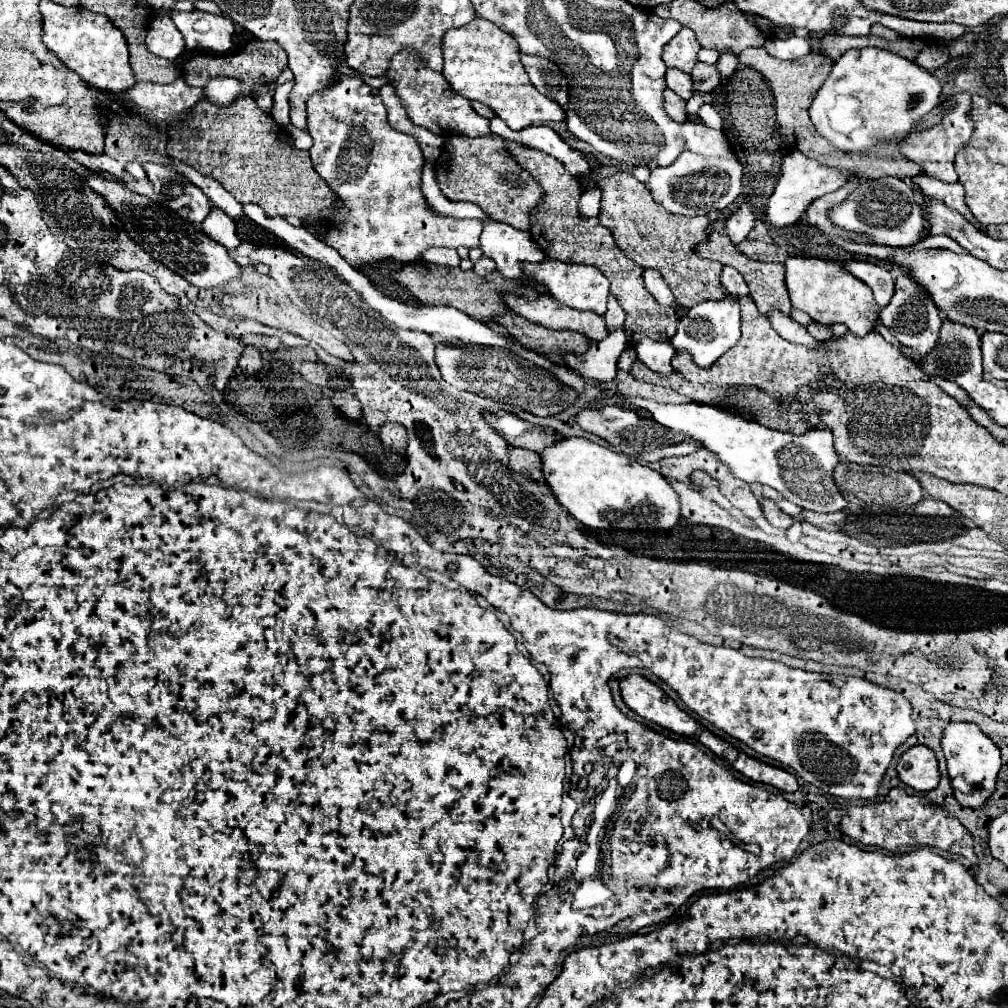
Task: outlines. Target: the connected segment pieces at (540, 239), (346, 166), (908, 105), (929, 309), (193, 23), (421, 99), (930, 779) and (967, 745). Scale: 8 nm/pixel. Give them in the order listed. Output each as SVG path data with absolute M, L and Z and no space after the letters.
M508 143L506 145L508 153L516 157L516 163L522 165L532 177L538 181L542 187L542 199L538 201L538 209L532 209L532 229L530 235L532 239L540 245L540 249L546 253L548 259L556 259L562 263L584 263L584 265L594 265L598 267L604 277L610 281L610 289L620 301L622 309L626 311L626 323L624 329L628 333L628 343L636 343L644 337L650 339L662 339L668 341L676 333L678 327L678 317L672 309L664 309L662 305L656 303L656 299L646 291L642 273L644 269L630 261L614 243L612 233L600 223L598 217L582 217L578 211L578 201L580 195L584 193L584 183L580 177L572 177L564 169L564 165L546 155L544 151L530 149L518 143Z
M340 75L336 77L336 85L326 87L324 91L314 93L306 101L308 111L308 131L314 139L310 149L310 159L316 173L328 183L328 187L338 195L332 229L326 231L322 241L334 247L350 265L356 269L364 265L372 265L384 259L396 259L400 263L412 263L422 257L422 253L430 247L478 247L482 221L454 219L436 215L422 191L422 167L424 155L418 141L412 135L400 133L390 127L386 119L386 107L378 89L368 87L358 75Z
M864 47L844 53L810 107L810 119L820 135L844 151L862 151L892 137L910 133L920 117L940 103L938 79L896 53Z
M910 275L896 277L896 293L892 301L880 311L880 321L882 325L890 329L890 333L898 339L900 345L918 351L922 357L924 353L928 353L928 349L932 349L932 345L936 345L936 337L942 325L938 307L934 305L930 295Z
M202 11L172 13L172 21L184 35L188 49L206 49L224 55L234 49L234 23L224 15L210 15Z
M398 53L392 59L388 75L390 75L392 85L396 87L396 93L402 99L402 103L408 111L408 117L412 119L414 125L420 125L436 135L442 135L442 137L452 137L452 135L482 137L482 135L490 133L488 119L474 113L470 107L470 101L456 95L450 89L450 85L444 81L442 73L422 67L416 53Z
M916 745L908 749L898 761L898 777L916 791L932 791L940 783L938 761L932 749Z
M950 723L946 727L946 731L944 731L944 737L942 737L942 749L944 749L946 761L948 761L950 777L964 775L966 781L972 783L978 789L974 795L966 795L966 793L954 791L954 797L958 799L958 803L964 805L964 807L974 807L974 809L982 807L986 803L986 799L996 789L996 777L998 777L998 771L1002 767L1000 749L974 723Z

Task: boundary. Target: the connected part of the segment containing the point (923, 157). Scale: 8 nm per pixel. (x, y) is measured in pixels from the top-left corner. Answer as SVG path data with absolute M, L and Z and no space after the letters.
M956 94L954 99L948 103L948 109L944 113L944 121L932 129L912 133L912 137L908 137L908 141L904 141L902 153L908 155L908 159L912 159L914 163L922 165L926 175L936 177L946 183L954 183L954 181L958 181L956 171L954 171L954 153L960 151L970 141L972 129L974 129L974 125L970 119L970 95Z

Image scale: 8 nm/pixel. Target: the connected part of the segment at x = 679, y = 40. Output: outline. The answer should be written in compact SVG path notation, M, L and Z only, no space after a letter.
M682 29L666 47L662 53L662 59L668 67L676 67L684 73L690 73L696 65L696 53L700 51L700 45L696 41L696 35L690 29Z

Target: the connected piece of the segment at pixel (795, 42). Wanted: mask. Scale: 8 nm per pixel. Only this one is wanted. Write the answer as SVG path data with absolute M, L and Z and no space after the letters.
M790 37L790 39L772 39L766 41L766 49L778 59L798 59L810 53L810 37Z

